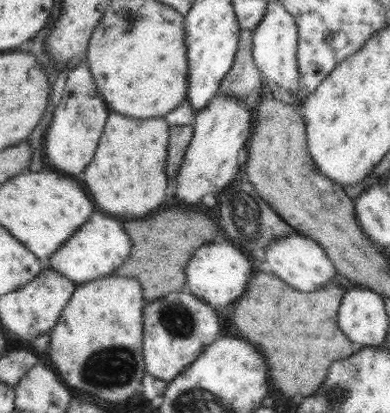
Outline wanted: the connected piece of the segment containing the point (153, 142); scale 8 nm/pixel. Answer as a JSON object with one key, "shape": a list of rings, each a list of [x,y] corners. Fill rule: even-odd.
{"shape":[[[110,112],[104,125],[104,132],[100,137],[100,144],[96,150],[96,156],[84,170],[84,184],[86,190],[92,194],[96,206],[104,212],[112,212],[114,216],[144,216],[150,210],[158,208],[162,204],[170,204],[166,197],[169,177],[166,178],[166,159],[170,126],[163,117],[132,118],[122,114]]]}

